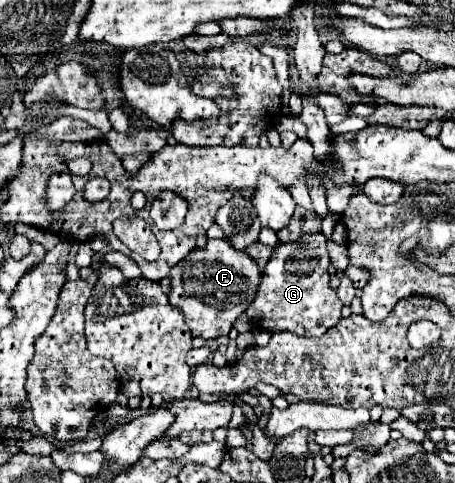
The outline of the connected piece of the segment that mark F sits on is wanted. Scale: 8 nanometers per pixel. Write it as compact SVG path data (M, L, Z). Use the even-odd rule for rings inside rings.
M224 239L210 241L218 241L218 245L206 245L204 249L188 253L160 281L160 287L168 295L168 303L184 313L184 321L188 323L192 337L202 339L216 339L230 333L236 319L242 315L248 303L252 303L262 277L256 261L250 255L236 251Z

